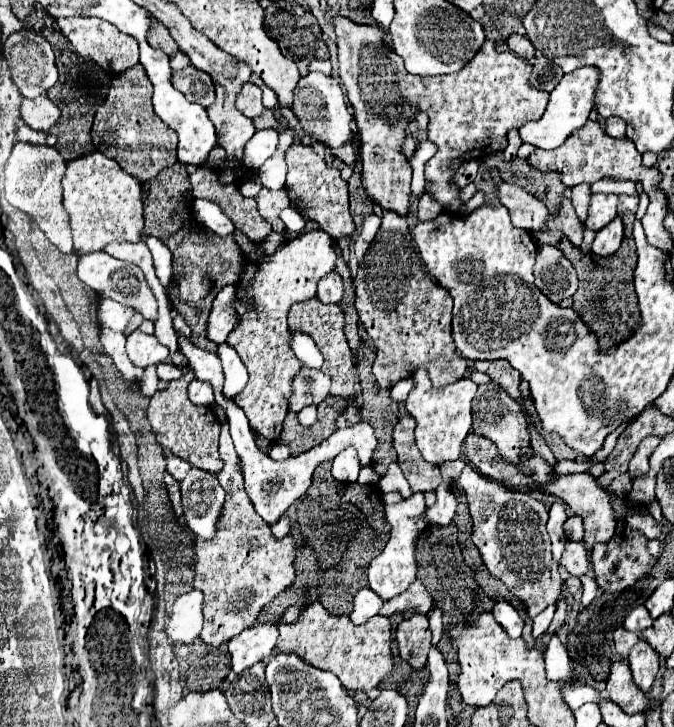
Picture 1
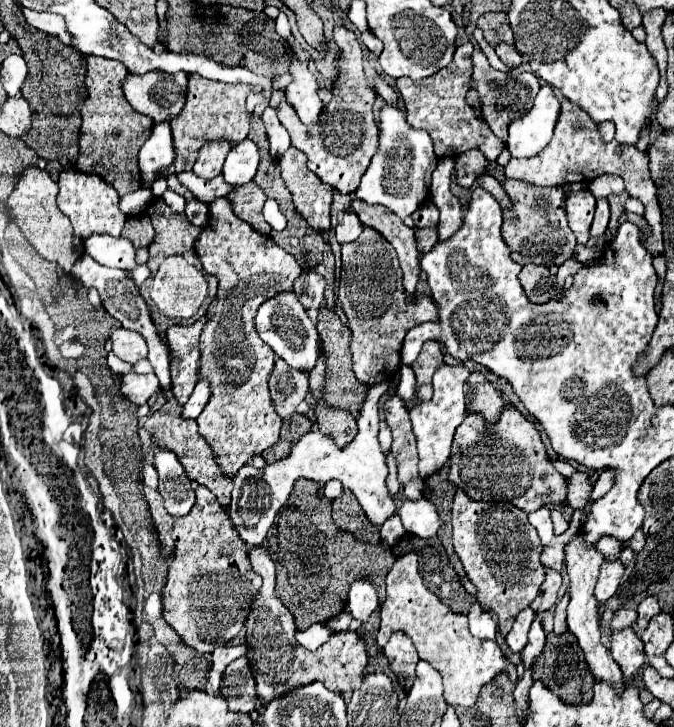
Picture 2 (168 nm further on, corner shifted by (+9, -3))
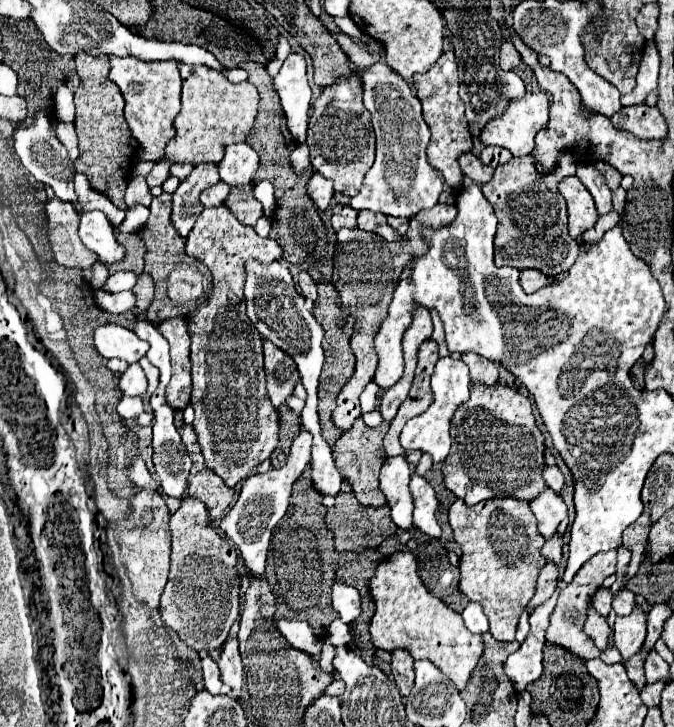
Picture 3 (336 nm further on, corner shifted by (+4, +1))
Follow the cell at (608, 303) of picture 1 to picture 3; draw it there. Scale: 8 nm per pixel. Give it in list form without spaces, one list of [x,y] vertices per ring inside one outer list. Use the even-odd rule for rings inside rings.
[[[595,163],[595,167],[605,175],[607,185],[609,185],[613,191],[617,191],[617,189],[621,187],[621,179],[623,179],[623,175],[621,175],[615,167],[609,167],[607,163]]]

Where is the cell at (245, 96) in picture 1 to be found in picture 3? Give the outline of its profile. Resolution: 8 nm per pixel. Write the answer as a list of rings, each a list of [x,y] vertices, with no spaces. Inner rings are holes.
[[[179,63],[179,71],[183,79],[183,97],[181,97],[181,111],[175,117],[175,137],[169,141],[169,145],[165,145],[163,159],[159,159],[153,165],[151,173],[147,175],[149,187],[161,187],[165,179],[171,175],[169,169],[175,163],[189,163],[189,165],[197,165],[203,161],[219,163],[229,145],[241,143],[249,137],[253,123],[257,119],[259,95],[253,83],[249,81],[231,83],[219,71],[199,65]]]

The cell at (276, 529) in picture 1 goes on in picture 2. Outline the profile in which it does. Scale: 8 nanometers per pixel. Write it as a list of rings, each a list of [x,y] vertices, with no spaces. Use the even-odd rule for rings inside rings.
[[[252,547],[248,551],[248,559],[252,563],[252,571],[262,577],[262,587],[252,601],[252,609],[246,619],[246,657],[250,669],[256,679],[256,691],[260,697],[260,705],[268,705],[272,699],[282,697],[294,691],[300,685],[322,681],[326,689],[334,693],[350,691],[362,683],[364,671],[368,665],[366,645],[364,641],[352,633],[334,633],[328,643],[324,643],[316,651],[308,651],[300,647],[294,639],[294,617],[292,613],[276,599],[274,595],[274,563],[268,555],[268,547]]]

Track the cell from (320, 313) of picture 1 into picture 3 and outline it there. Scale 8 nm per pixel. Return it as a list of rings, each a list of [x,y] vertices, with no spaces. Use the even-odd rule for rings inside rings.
[[[355,419],[353,427],[349,431],[343,431],[343,435],[337,439],[335,447],[333,447],[333,459],[335,459],[335,467],[341,473],[343,479],[347,479],[355,491],[355,497],[359,499],[361,505],[369,505],[369,507],[379,507],[385,505],[385,497],[377,487],[377,477],[379,477],[379,469],[383,465],[383,461],[387,459],[385,449],[383,449],[383,439],[387,435],[389,423],[383,423],[381,427],[367,427],[363,423],[363,419]]]

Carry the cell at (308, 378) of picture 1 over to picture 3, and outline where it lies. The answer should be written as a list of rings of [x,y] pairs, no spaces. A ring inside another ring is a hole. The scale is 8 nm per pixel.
[[[269,341],[263,343],[263,351],[265,351],[267,393],[273,407],[281,407],[293,395],[293,389],[299,383],[297,367],[287,353],[283,353]]]

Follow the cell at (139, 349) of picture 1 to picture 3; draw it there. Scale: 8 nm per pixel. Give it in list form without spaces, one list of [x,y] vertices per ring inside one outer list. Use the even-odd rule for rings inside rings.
[[[119,325],[97,327],[93,341],[95,341],[95,349],[103,357],[107,357],[107,359],[117,357],[117,359],[123,359],[127,363],[139,361],[149,351],[147,341],[139,339],[135,331],[119,327]]]

